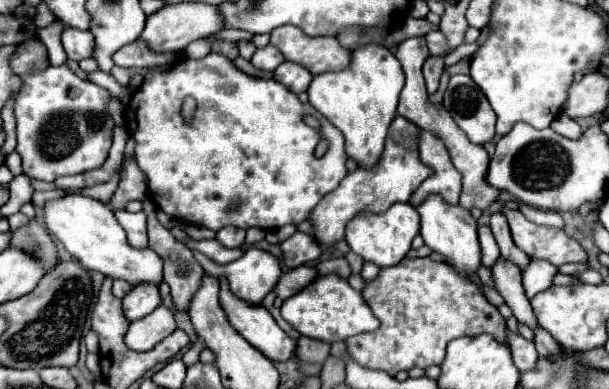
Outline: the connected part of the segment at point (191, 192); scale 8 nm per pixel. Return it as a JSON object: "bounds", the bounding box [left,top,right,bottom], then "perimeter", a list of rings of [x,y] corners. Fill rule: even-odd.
{"bounds":[124,53,346,231],"perimeter":[[[208,53],[206,57],[202,59],[182,59],[178,63],[174,63],[172,67],[168,67],[166,71],[150,71],[144,75],[144,83],[140,85],[140,89],[132,95],[132,101],[128,103],[126,111],[124,111],[124,117],[126,117],[126,127],[130,131],[130,135],[134,135],[136,139],[136,161],[138,161],[138,167],[146,173],[148,177],[148,191],[150,191],[150,197],[152,201],[158,205],[158,209],[162,209],[166,215],[174,217],[174,219],[180,219],[182,223],[192,223],[192,225],[200,225],[200,227],[208,227],[212,231],[218,231],[226,225],[234,225],[234,227],[240,227],[240,229],[250,229],[250,227],[258,227],[258,229],[280,229],[288,223],[292,225],[298,225],[302,221],[308,219],[308,213],[318,205],[318,201],[334,191],[340,181],[346,177],[346,151],[344,151],[344,137],[342,133],[330,125],[330,121],[326,117],[322,117],[310,103],[300,103],[298,97],[294,93],[290,93],[286,87],[278,85],[278,81],[274,79],[258,79],[258,77],[250,77],[246,75],[244,71],[240,71],[234,61],[230,61],[228,57],[220,55],[220,53]],[[184,97],[194,97],[196,99],[196,111],[192,115],[190,121],[186,121],[182,117],[182,101]],[[306,117],[314,117],[318,123],[320,123],[320,129],[314,129],[312,125],[306,123]],[[326,137],[330,147],[326,151],[324,157],[316,157],[314,155],[314,149],[318,145],[318,141]],[[230,205],[238,205],[236,211],[230,211]]]}

